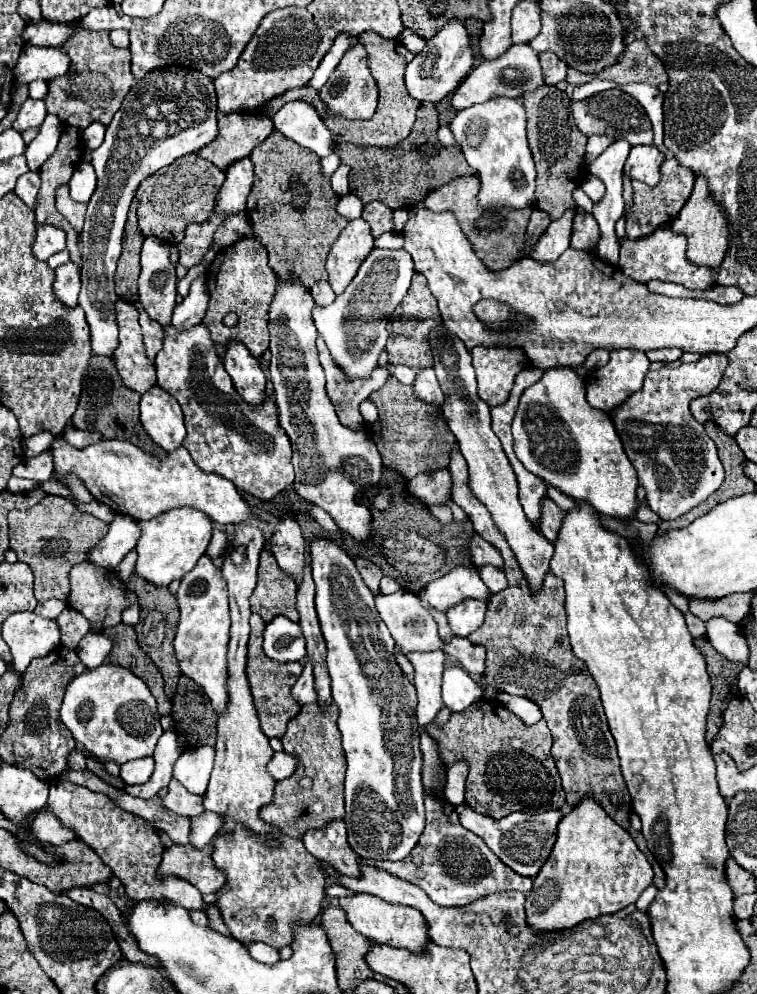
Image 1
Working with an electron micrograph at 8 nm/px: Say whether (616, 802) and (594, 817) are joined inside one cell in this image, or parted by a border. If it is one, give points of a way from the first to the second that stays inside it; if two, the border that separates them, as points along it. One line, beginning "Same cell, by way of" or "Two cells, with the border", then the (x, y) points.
Two cells, with the border (588, 798), (592, 798), (593, 802), (603, 807), (609, 818), (612, 818), (613, 822), (619, 825)

